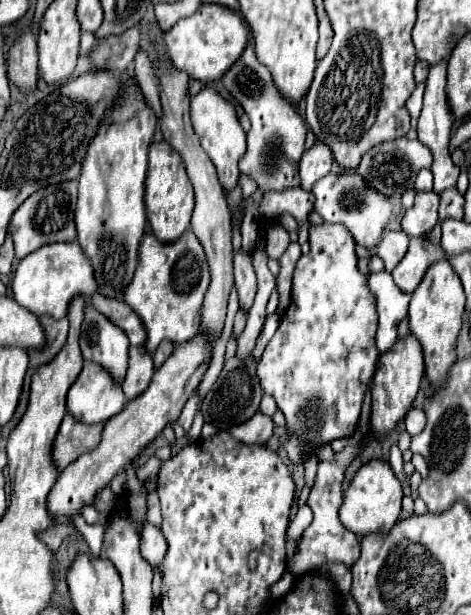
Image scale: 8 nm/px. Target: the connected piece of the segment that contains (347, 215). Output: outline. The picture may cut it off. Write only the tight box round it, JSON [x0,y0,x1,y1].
[311,173,391,247]

